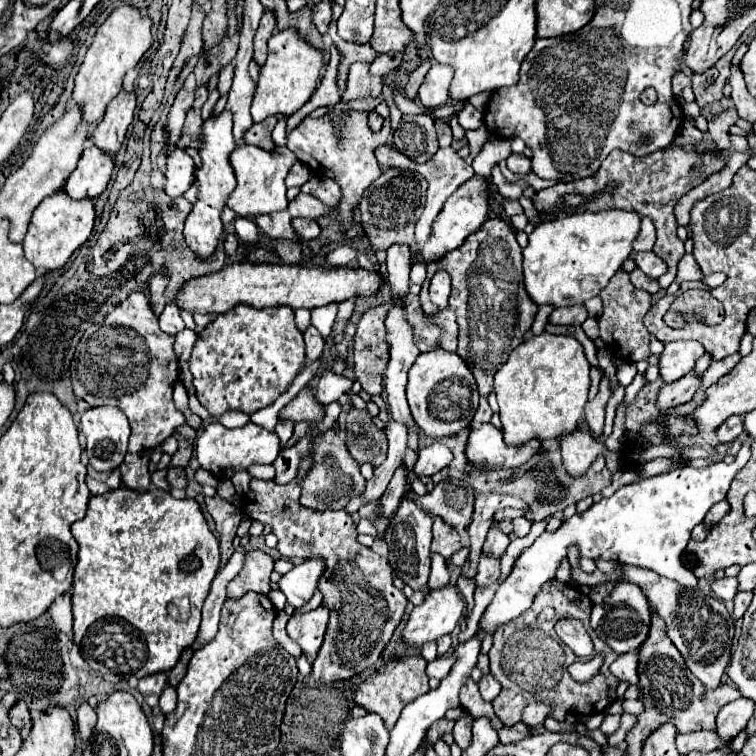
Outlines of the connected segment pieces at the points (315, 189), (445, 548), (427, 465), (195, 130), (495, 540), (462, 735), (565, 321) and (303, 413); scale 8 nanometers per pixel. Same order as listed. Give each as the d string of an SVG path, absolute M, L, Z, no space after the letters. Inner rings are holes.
M311 177L303 187L301 193L313 195L319 201L323 201L327 207L335 207L335 203L339 203L339 185L333 179L327 177Z
M433 517L433 541L431 541L431 553L439 553L445 559L449 559L453 553L461 549L461 535L455 527L447 525L443 519Z
M433 443L419 451L419 459L415 463L415 475L435 475L445 469L453 461L453 453L443 443Z
M191 107L191 109L187 111L185 125L183 125L183 129L181 129L181 137L179 137L179 141L177 141L177 147L179 147L179 149L189 147L189 145L191 145L191 141L193 141L193 139L197 139L201 123L203 123L201 113L199 113L197 109L193 109L193 107Z
M493 521L491 531L487 533L487 539L485 539L485 545L483 545L483 555L495 555L497 559L501 559L507 545L509 545L509 537L503 531L499 531L497 523Z
M467 713L465 717L461 717L461 719L455 723L455 729L453 729L455 743L457 743L463 751L471 745L471 723L473 723L473 717Z
M573 305L573 307L559 307L551 313L549 321L553 325L581 325L587 319L585 305Z
M303 389L295 399L291 399L279 413L279 417L283 419L291 419L291 421L319 421L325 415L325 409L321 403L317 403L313 399L313 395Z

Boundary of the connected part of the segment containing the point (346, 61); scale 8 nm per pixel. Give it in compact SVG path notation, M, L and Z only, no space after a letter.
M331 23L331 27L329 27L329 35L331 35L331 39L333 39L333 43L335 43L335 47L339 49L339 55L341 55L339 75L337 75L337 87L339 87L339 91L343 91L349 65L355 63L355 61L367 61L367 63L371 63L371 61L375 61L377 53L373 51L371 45L347 43L345 39L341 39L341 37L337 35L337 31L335 31L335 23Z

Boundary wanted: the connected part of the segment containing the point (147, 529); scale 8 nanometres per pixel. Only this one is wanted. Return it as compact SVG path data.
M119 487L105 495L91 497L87 515L73 525L73 535L79 543L79 561L75 565L75 577L73 577L73 589L75 589L73 591L73 619L75 619L73 641L81 649L89 667L103 675L107 675L107 673L115 673L121 677L135 675L139 679L153 675L153 673L171 671L175 667L175 663L179 661L183 649L187 649L191 645L191 639L195 639L195 631L199 629L199 615L201 615L203 599L207 597L209 585L219 571L219 541L211 533L203 513L201 513L199 503L195 499L175 499L171 493L159 491L159 489L149 489L143 493L137 493L127 487Z

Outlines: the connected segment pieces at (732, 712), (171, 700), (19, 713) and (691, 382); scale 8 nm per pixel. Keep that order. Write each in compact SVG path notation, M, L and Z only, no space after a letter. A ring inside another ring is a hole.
M737 699L733 703L727 703L719 715L717 715L717 735L725 741L731 743L747 725L751 719L751 699Z
M165 687L161 699L159 699L159 709L163 715L171 713L175 709L175 703L177 703L177 691L173 687Z
M17 701L11 709L9 709L9 719L11 723L21 729L21 731L29 731L31 729L31 715L29 715L29 709L25 705L25 701Z
M689 373L685 375L683 379L675 381L675 383L669 383L669 385L663 385L657 393L657 409L669 409L669 407L677 407L677 405L683 405L683 403L689 403L695 395L699 387L699 377Z

